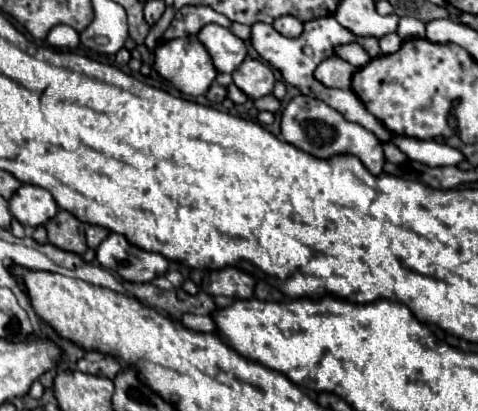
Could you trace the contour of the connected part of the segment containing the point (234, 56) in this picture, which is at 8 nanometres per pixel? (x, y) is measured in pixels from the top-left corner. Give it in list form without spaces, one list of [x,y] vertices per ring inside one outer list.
[[[206,24],[198,32],[198,38],[210,52],[218,72],[228,72],[228,74],[234,72],[234,68],[240,66],[240,62],[248,54],[244,40],[234,36],[230,28],[218,24]]]

